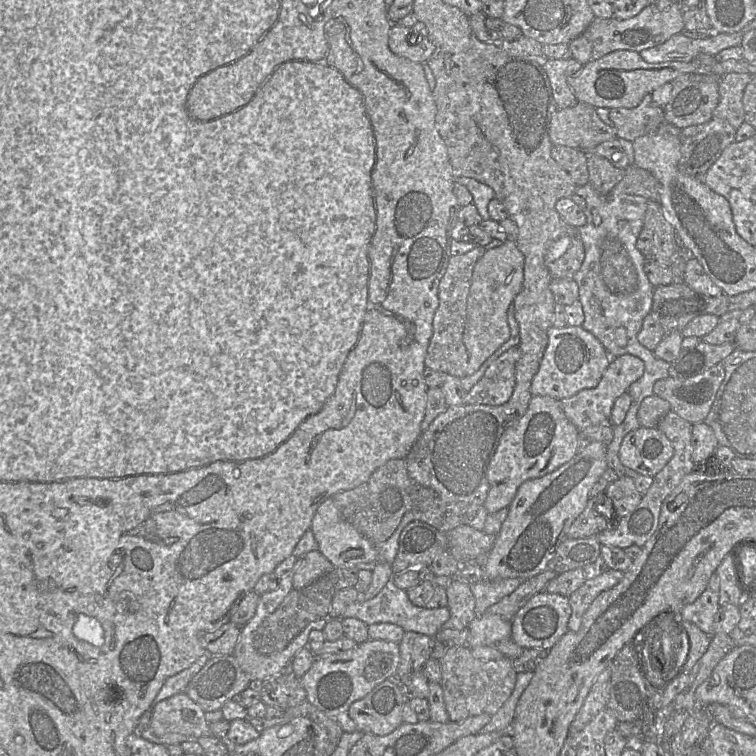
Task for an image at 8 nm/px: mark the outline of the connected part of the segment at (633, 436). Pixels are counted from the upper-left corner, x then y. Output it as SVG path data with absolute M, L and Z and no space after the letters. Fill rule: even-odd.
M639 427L629 432L619 449L621 463L643 476L654 477L671 460L674 447L656 428Z

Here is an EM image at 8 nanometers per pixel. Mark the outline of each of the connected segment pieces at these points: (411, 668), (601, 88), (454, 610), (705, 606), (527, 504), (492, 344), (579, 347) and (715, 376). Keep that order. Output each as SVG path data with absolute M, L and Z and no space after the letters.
M408 631L399 643L400 663L396 671L397 683L407 682L416 672L422 671L423 666L430 659L431 637Z
M618 50L584 65L579 74L568 78L568 84L579 102L590 104L595 108L635 108L646 95L658 87L672 82L682 74L698 70L699 64L696 60L648 63L639 52Z
M453 577L451 584L446 588L446 592L450 618L443 624L442 628L468 629L470 623L477 617L471 586L458 577Z
M714 572L704 592L692 603L681 609L681 620L689 621L709 636L714 635L714 620L718 612L720 579Z
M601 442L591 443L553 472L527 480L518 488L493 547L482 564L487 580L527 580L548 569L558 546L568 538L570 526L586 508L590 490L608 468L607 446Z
M513 239L485 251L476 262L467 299L463 343L468 352L466 376L474 374L481 365L510 337L507 310L520 292L524 280L524 256Z
M582 326L550 327L547 347L531 382L531 393L533 396L563 400L583 389L595 388L611 363L611 358L602 343Z
M719 363L692 378L658 380L654 384L654 395L668 401L671 410L684 420L700 423L709 414L724 378L725 368Z

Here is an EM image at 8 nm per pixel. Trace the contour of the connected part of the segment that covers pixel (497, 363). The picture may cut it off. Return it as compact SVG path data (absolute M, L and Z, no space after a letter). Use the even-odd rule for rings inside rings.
M513 347L498 357L465 397L466 404L499 406L506 403L516 382L519 348Z

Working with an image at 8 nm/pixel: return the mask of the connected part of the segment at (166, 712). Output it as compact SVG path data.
M186 693L159 701L152 712L151 728L158 736L182 734L196 738L212 736L205 712Z

